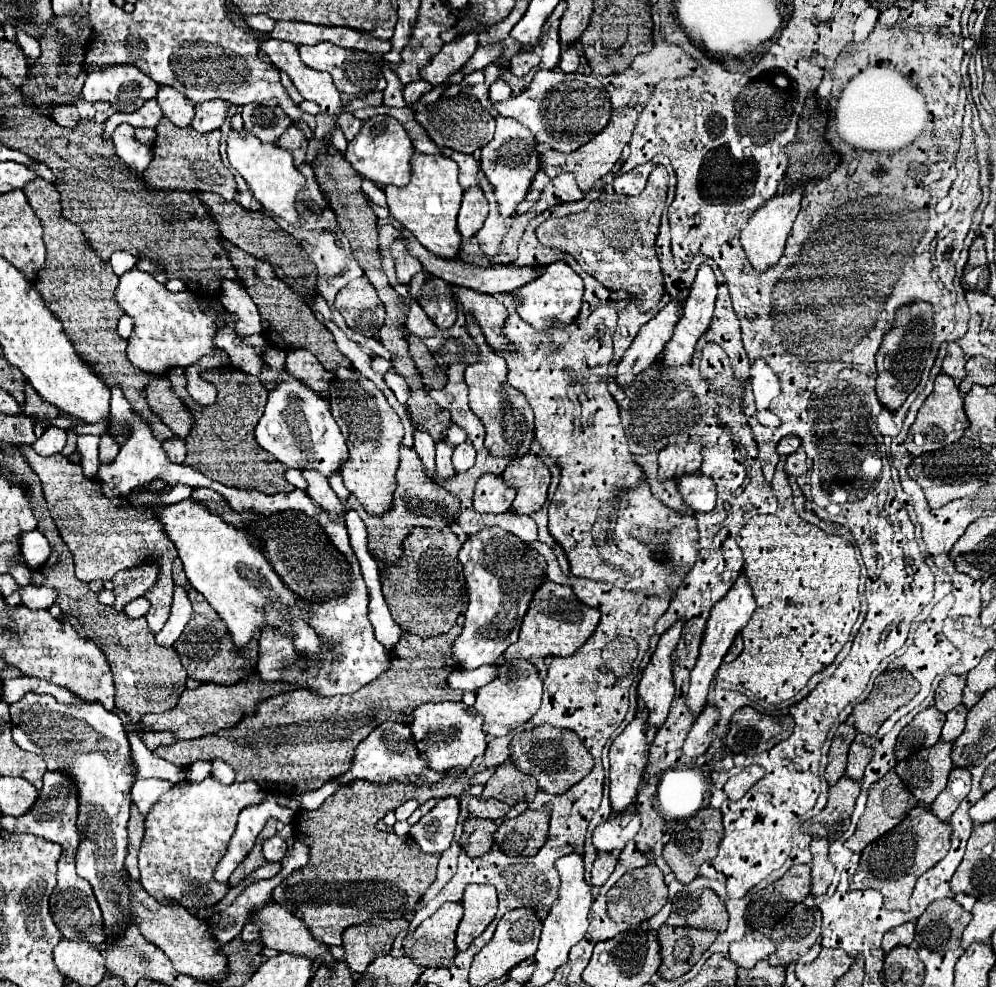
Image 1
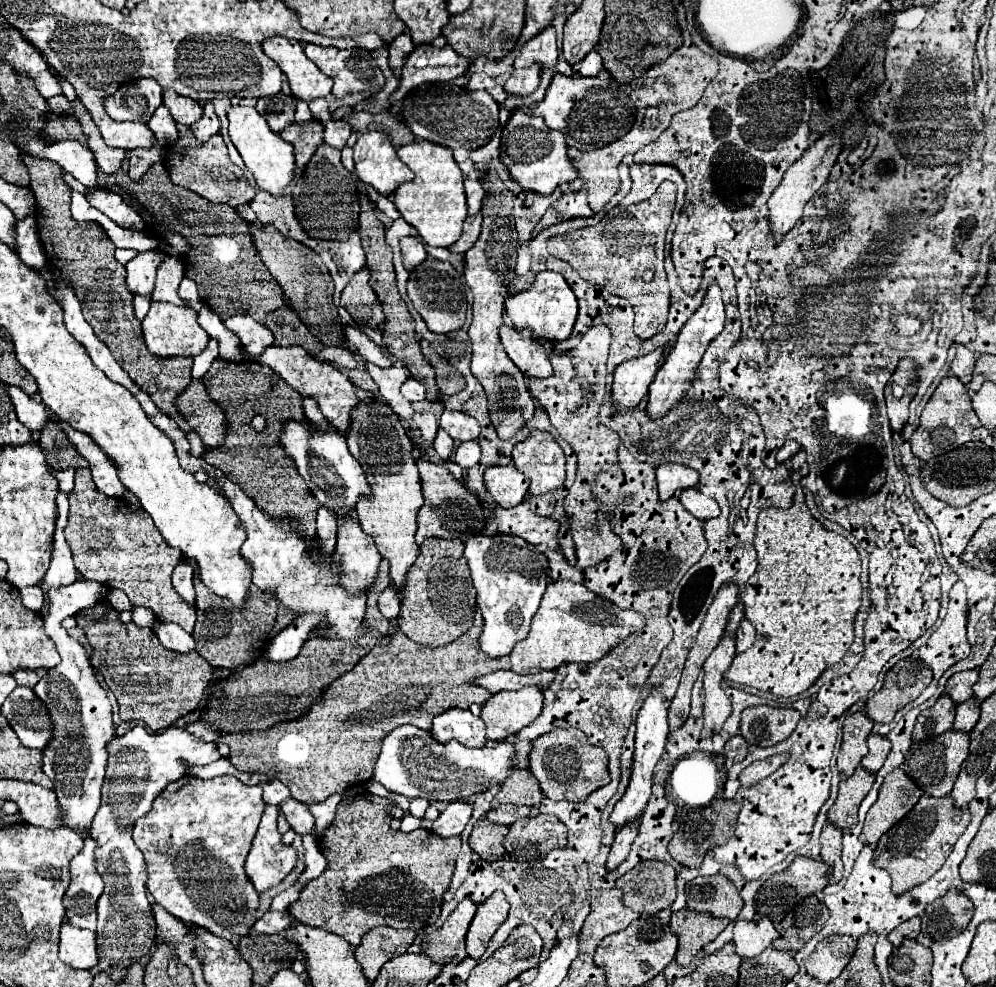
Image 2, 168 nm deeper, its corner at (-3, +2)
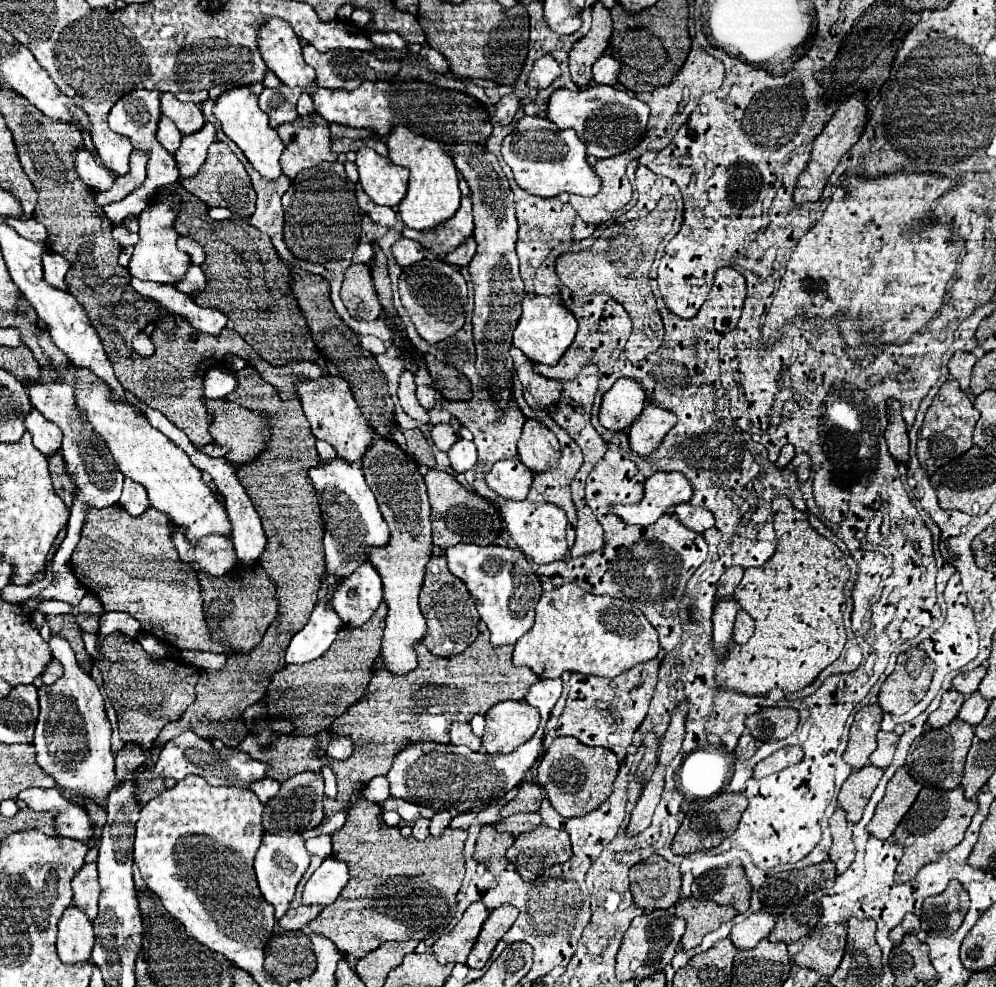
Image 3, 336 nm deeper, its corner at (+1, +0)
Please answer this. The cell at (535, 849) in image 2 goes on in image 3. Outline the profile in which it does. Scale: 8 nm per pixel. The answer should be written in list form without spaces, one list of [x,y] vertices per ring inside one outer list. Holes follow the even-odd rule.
[[[538,826],[530,834],[518,834],[506,858],[516,866],[524,880],[534,880],[554,864],[566,862],[572,856],[570,838],[566,830]]]

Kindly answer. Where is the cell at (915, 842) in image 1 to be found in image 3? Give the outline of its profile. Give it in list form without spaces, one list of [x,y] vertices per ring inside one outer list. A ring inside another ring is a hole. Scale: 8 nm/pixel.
[[[958,786],[954,790],[938,790],[938,788],[922,788],[916,802],[908,810],[908,814],[902,818],[898,828],[894,830],[892,838],[894,842],[902,844],[902,858],[896,866],[896,882],[908,882],[912,880],[918,870],[930,862],[936,862],[942,854],[946,854],[950,848],[958,846],[964,838],[964,832],[976,812],[978,804],[964,798],[964,790]]]

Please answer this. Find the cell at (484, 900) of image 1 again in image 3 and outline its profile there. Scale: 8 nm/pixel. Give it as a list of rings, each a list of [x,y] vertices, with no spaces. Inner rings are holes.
[[[502,904],[494,910],[490,910],[490,918],[486,918],[486,922],[482,924],[482,930],[474,942],[474,948],[472,948],[466,964],[470,968],[484,968],[496,942],[504,936],[504,932],[514,924],[516,918],[518,918],[518,910],[510,904]]]

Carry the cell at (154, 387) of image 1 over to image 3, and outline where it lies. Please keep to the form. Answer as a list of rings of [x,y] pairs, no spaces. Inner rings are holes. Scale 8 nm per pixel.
[[[204,398],[204,404],[206,404],[206,410],[212,418],[210,422],[210,436],[212,436],[212,442],[218,444],[218,446],[230,446],[230,452],[226,454],[226,460],[230,460],[232,464],[242,464],[242,462],[250,462],[254,460],[264,448],[266,448],[266,426],[262,424],[262,418],[260,414],[252,412],[252,410],[246,410],[234,402],[218,402],[218,400],[208,400]]]

